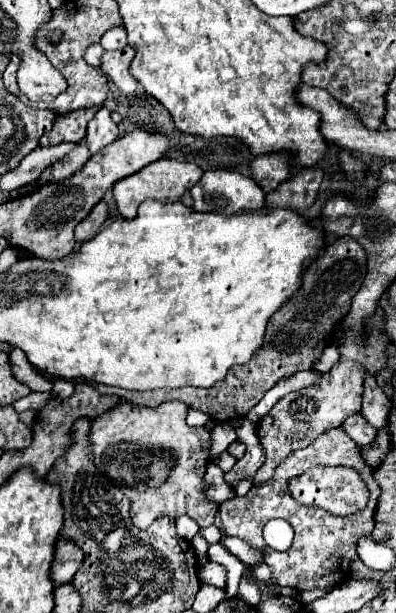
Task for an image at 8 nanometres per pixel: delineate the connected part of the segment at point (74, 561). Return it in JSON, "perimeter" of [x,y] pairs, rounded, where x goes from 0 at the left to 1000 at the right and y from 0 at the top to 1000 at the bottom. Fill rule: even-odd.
{"perimeter":[[[152,878],[146,891],[141,891],[136,923],[131,923],[131,949],[141,956],[182,949],[182,943],[197,933],[207,917],[212,917],[207,894],[197,894],[197,887],[177,878]]]}

